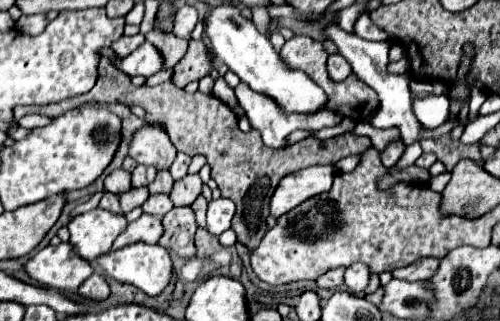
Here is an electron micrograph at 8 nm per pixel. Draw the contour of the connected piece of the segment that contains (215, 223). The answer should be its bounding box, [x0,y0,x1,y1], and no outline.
[207,198,235,236]

